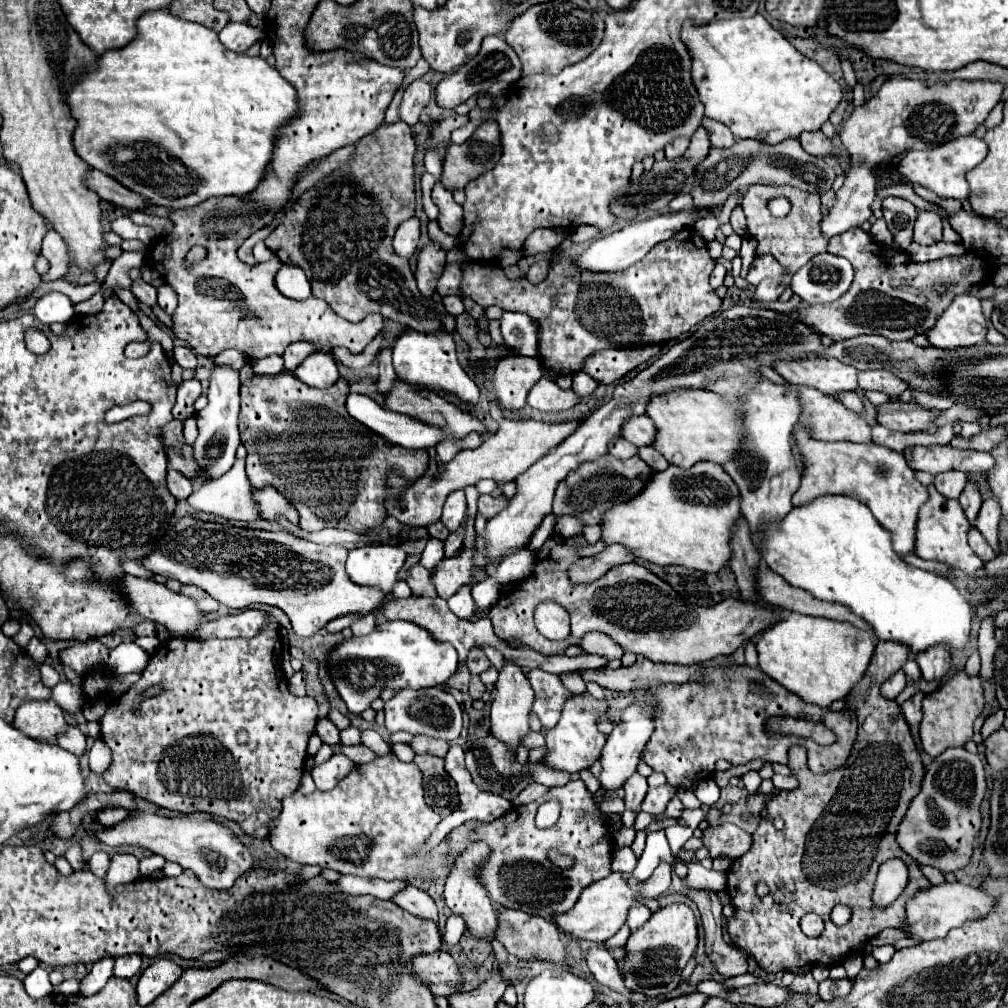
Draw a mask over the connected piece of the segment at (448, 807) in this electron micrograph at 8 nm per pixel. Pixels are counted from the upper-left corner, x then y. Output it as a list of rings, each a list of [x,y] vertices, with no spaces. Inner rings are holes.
[[[421,754],[413,758],[413,764],[423,774],[423,788],[425,788],[425,800],[427,804],[441,816],[451,814],[459,808],[459,792],[455,780],[447,776],[445,762],[441,758]]]

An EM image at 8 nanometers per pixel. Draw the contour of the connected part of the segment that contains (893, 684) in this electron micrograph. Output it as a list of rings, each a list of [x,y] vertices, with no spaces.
[[[899,670],[897,674],[893,674],[883,686],[881,686],[881,694],[887,698],[887,700],[895,700],[907,686],[907,680],[905,680],[905,674]]]

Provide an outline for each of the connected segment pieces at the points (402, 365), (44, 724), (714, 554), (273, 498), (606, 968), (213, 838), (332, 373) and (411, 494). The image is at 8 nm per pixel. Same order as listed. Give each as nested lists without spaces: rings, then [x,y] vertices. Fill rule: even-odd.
[[[415,330],[403,332],[393,346],[393,368],[397,372],[397,378],[411,384],[411,386],[423,386],[429,390],[441,390],[449,392],[467,406],[479,404],[479,388],[469,378],[469,374],[461,368],[457,354],[455,354],[455,342],[453,336],[437,332],[437,334],[423,334]]]
[[[25,700],[15,710],[13,726],[29,738],[41,742],[55,742],[55,736],[67,728],[63,710],[53,700]]]
[[[697,462],[693,468],[683,470],[677,466],[669,466],[663,472],[657,472],[647,488],[629,502],[617,504],[611,508],[601,522],[603,540],[605,544],[623,544],[627,546],[637,558],[649,560],[659,566],[679,564],[685,568],[701,570],[701,572],[719,572],[731,560],[731,538],[737,520],[741,518],[741,496],[731,476],[713,462]]]
[[[253,488],[253,494],[255,494],[255,498],[261,506],[261,512],[263,512],[265,520],[273,520],[277,514],[283,514],[289,522],[293,522],[293,524],[299,522],[299,516],[297,516],[295,508],[291,508],[291,504],[279,492],[275,492],[273,488],[265,488],[265,490]]]
[[[591,946],[587,950],[585,960],[587,960],[589,970],[593,972],[593,978],[601,986],[607,986],[609,990],[615,990],[615,992],[619,992],[631,1000],[633,992],[629,992],[629,988],[623,986],[623,976],[619,972],[617,962],[613,960],[613,956],[603,946]]]
[[[137,812],[135,818],[127,818],[119,822],[117,826],[103,828],[99,824],[91,824],[95,830],[99,842],[107,846],[123,846],[123,844],[135,844],[145,850],[151,850],[153,854],[165,856],[165,860],[177,862],[183,868],[189,868],[195,872],[195,876],[201,880],[207,888],[227,890],[235,884],[235,880],[251,870],[255,866],[255,858],[251,850],[231,832],[229,826],[211,820],[211,818],[163,818],[157,814],[145,814]],[[207,854],[215,854],[215,862],[207,860]]]
[[[315,352],[307,360],[303,360],[299,368],[295,368],[295,376],[311,388],[325,390],[337,382],[339,372],[329,352]]]
[[[579,418],[559,422],[559,424],[547,424],[547,422],[535,422],[535,420],[525,420],[525,422],[501,420],[499,430],[495,434],[487,436],[479,448],[459,452],[451,462],[447,462],[447,466],[441,466],[437,470],[435,478],[431,478],[431,474],[427,472],[411,486],[411,490],[399,490],[403,480],[399,476],[389,476],[391,492],[387,496],[387,514],[395,516],[397,520],[403,520],[405,526],[429,526],[433,524],[433,520],[441,518],[441,510],[447,494],[451,494],[457,488],[473,486],[483,478],[491,478],[495,482],[515,480],[531,464],[535,464],[549,450],[559,446],[569,434],[573,434],[579,424],[581,424]]]

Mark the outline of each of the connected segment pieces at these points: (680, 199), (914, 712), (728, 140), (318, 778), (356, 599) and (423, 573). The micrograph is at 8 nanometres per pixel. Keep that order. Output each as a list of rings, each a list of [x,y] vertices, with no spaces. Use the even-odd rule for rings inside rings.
[[[677,194],[669,203],[670,209],[673,212],[684,210],[693,207],[693,198],[690,194]]]
[[[917,690],[909,700],[905,700],[905,704],[901,706],[901,710],[903,710],[903,716],[905,716],[905,720],[911,724],[911,726],[915,726],[915,724],[919,724],[921,722],[921,702],[923,702],[923,698],[925,698],[925,692],[923,690]]]
[[[703,118],[703,126],[707,128],[711,144],[715,148],[731,148],[731,144],[735,144],[735,136],[731,134],[731,130],[725,124],[715,122],[711,118]]]
[[[337,753],[331,757],[331,760],[327,760],[325,764],[317,766],[311,776],[315,780],[315,786],[317,790],[331,790],[337,786],[339,780],[343,780],[347,774],[355,768],[355,762],[347,756]]]
[[[185,516],[185,518],[181,518],[167,534],[165,534],[165,538],[163,538],[163,542],[141,562],[147,570],[151,570],[151,572],[155,572],[155,574],[161,574],[161,576],[165,576],[165,578],[175,578],[175,580],[179,580],[181,584],[195,584],[195,586],[199,586],[199,588],[203,588],[207,594],[211,594],[215,600],[219,600],[223,606],[227,606],[227,608],[235,608],[235,610],[243,610],[243,608],[247,608],[247,606],[251,606],[251,604],[269,604],[269,606],[277,606],[277,608],[281,608],[287,616],[289,616],[289,620],[291,620],[291,624],[293,624],[293,630],[295,630],[295,634],[297,636],[303,636],[303,638],[307,638],[307,636],[311,636],[311,634],[315,634],[319,628],[323,628],[329,620],[333,620],[335,616],[343,616],[343,614],[351,614],[351,612],[355,612],[355,614],[369,614],[369,612],[373,612],[375,608],[379,608],[389,596],[385,594],[383,596],[383,592],[379,592],[379,590],[371,590],[371,588],[361,588],[361,586],[357,586],[357,584],[353,584],[349,578],[347,578],[347,574],[345,574],[345,560],[347,560],[347,548],[345,546],[341,546],[341,544],[331,544],[331,546],[319,546],[319,544],[313,544],[313,542],[307,542],[307,540],[301,540],[301,538],[297,538],[297,536],[293,536],[293,534],[287,534],[287,532],[269,532],[269,530],[251,530],[251,528],[237,528],[237,526],[223,526],[223,524],[213,524],[213,522],[201,522],[201,520],[195,520],[195,518],[191,518],[191,516]]]
[[[411,566],[407,572],[401,570],[399,578],[405,578],[413,596],[427,596],[435,598],[435,586],[431,584],[431,572],[425,570],[423,566]]]

